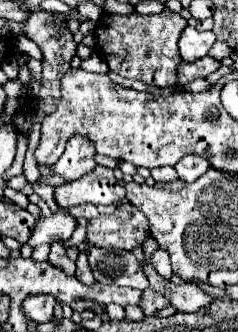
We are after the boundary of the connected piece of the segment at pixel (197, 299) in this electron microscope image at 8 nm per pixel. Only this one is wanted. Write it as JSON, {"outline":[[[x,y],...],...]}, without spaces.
{"outline":[[[146,260],[142,264],[142,268],[144,268],[144,274],[150,280],[150,286],[156,288],[158,292],[164,292],[164,296],[180,312],[198,312],[202,308],[208,308],[214,302],[214,298],[210,294],[206,294],[204,290],[200,290],[195,284],[184,282],[183,284],[175,285],[172,282],[168,282],[168,280],[164,280],[152,266],[146,264]]]}

